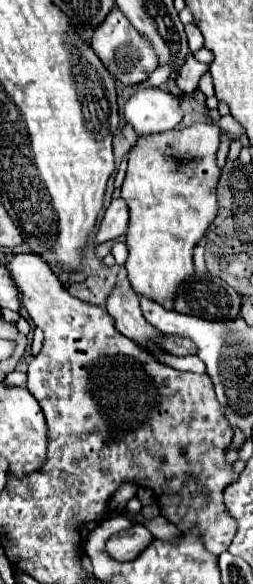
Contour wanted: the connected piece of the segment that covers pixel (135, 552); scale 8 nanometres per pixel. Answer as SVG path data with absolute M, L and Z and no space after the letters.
M135 523L129 529L113 535L107 541L107 551L117 561L131 561L131 559L137 559L141 551L149 547L149 543L153 543L151 531L145 525Z

